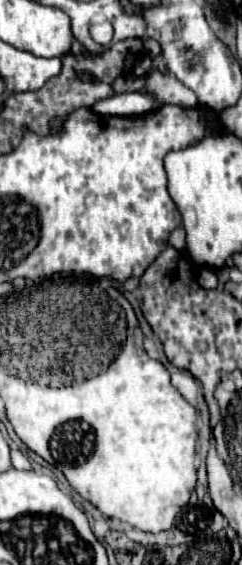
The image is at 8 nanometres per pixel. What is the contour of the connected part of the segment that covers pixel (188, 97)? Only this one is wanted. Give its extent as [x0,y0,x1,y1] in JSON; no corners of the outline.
[142,70,196,108]

